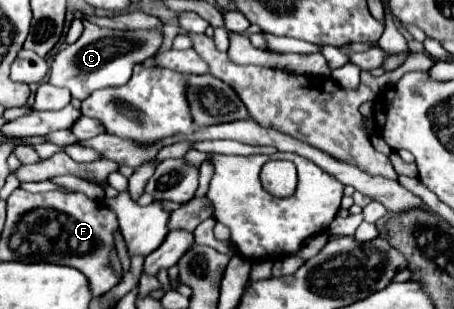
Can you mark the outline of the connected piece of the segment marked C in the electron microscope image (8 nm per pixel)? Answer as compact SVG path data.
M90 21L84 23L84 33L72 45L66 45L52 57L50 83L64 87L72 93L74 99L86 99L92 91L100 87L118 87L132 77L132 67L154 57L162 45L160 31L114 31L102 29Z

